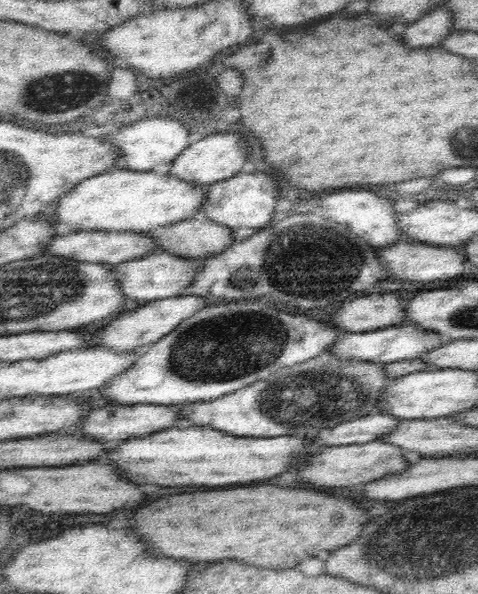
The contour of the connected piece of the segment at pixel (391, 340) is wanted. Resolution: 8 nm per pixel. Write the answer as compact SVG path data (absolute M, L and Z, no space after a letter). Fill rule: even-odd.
M409 323L364 333L342 333L341 336L335 340L335 344L324 352L333 353L333 355L337 355L337 357L341 357L341 359L355 359L359 362L367 361L391 366L392 362L419 358L419 356L425 354L425 352L437 350L437 348L445 342L447 342L447 340L443 339L439 333L426 331L425 329L421 329L421 327Z

